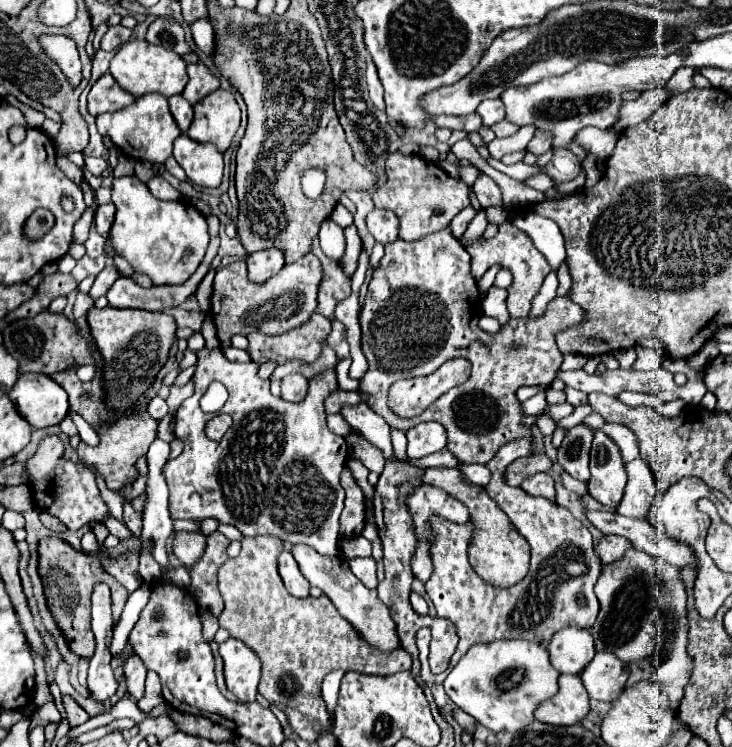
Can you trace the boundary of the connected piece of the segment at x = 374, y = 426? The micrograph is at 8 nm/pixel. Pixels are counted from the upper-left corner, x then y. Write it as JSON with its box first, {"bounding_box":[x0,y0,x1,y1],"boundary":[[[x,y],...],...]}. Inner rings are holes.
{"bounding_box":[340,402,392,460],"boundary":[[[360,402],[358,406],[346,406],[340,410],[340,416],[348,422],[352,432],[366,438],[370,444],[382,450],[384,460],[392,460],[392,444],[390,444],[390,426],[380,420],[380,416],[372,414],[370,408]]]}

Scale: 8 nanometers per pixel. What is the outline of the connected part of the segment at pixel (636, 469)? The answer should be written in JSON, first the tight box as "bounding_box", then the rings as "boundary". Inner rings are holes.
{"bounding_box":[616,458,656,518],"boundary":[[[636,458],[636,460],[628,462],[626,464],[626,474],[628,474],[626,492],[624,492],[624,498],[620,500],[616,512],[620,512],[622,516],[644,518],[648,508],[650,508],[650,502],[656,494],[654,476],[652,476],[648,464],[642,458]]]}

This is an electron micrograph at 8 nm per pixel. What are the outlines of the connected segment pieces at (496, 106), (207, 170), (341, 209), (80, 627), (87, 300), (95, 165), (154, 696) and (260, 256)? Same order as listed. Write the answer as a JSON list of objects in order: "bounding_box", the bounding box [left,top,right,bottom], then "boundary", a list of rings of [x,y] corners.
[{"bounding_box":[476,98,504,126],"boundary":[[[496,98],[496,100],[484,100],[476,108],[476,114],[480,114],[484,126],[492,126],[492,124],[504,120],[504,104],[502,104],[500,98]]]},{"bounding_box":[174,134,224,188],"boundary":[[[182,134],[174,142],[174,158],[184,168],[188,180],[202,188],[218,188],[222,182],[224,162],[214,144],[202,144]]]},{"bounding_box":[331,204,353,228],"boundary":[[[337,204],[331,219],[334,220],[342,228],[346,228],[353,224],[353,215],[342,204]]]},{"bounding_box":[38,536,128,658],"boundary":[[[50,536],[50,538],[42,538],[38,542],[38,574],[42,578],[44,584],[44,594],[48,600],[48,608],[52,610],[52,616],[56,620],[56,626],[62,630],[70,652],[74,652],[78,658],[90,658],[94,648],[96,648],[96,640],[90,628],[90,594],[92,594],[92,586],[96,582],[106,582],[112,584],[112,592],[114,598],[120,598],[120,608],[114,610],[116,622],[120,620],[120,614],[124,610],[124,604],[128,600],[128,592],[126,588],[114,578],[110,576],[100,560],[92,554],[84,554],[74,550],[68,542],[62,542],[58,536]]]},{"bounding_box":[74,292,94,320],"boundary":[[[78,292],[76,302],[74,302],[74,318],[78,320],[78,318],[80,318],[80,316],[84,316],[92,306],[94,306],[94,300],[92,300],[88,294]]]},{"bounding_box":[84,157,108,176],"boundary":[[[84,157],[85,166],[94,174],[94,176],[100,176],[106,168],[108,168],[108,162],[106,160],[102,160],[102,158],[96,157]]]},{"bounding_box":[138,670,164,712],"boundary":[[[149,670],[145,683],[144,698],[138,700],[138,708],[142,712],[150,712],[154,706],[158,706],[162,702],[164,702],[164,698],[162,698],[160,678],[156,672]]]},{"bounding_box":[246,248,286,284],"boundary":[[[266,248],[250,254],[246,258],[246,264],[248,264],[248,280],[254,284],[264,284],[268,278],[278,274],[286,262],[282,250]]]}]

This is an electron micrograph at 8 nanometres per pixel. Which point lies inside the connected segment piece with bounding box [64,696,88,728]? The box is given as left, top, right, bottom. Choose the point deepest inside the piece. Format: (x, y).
(76, 716)

